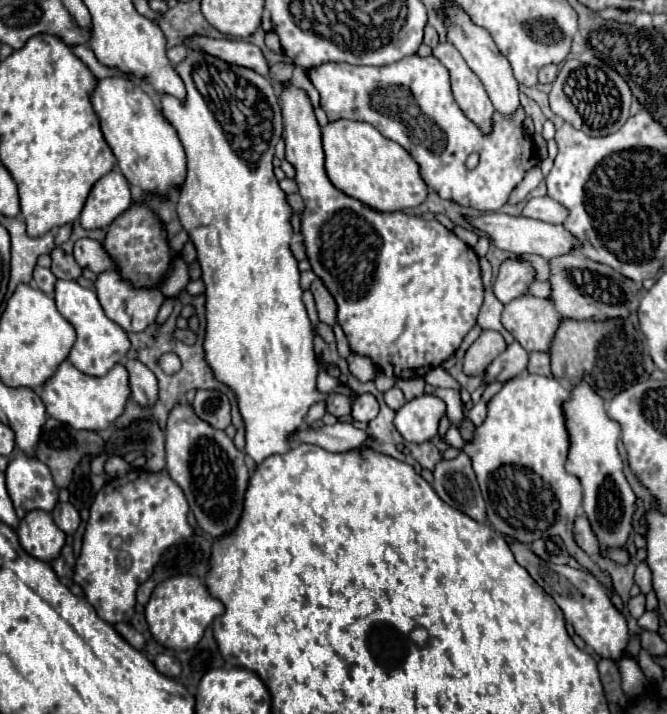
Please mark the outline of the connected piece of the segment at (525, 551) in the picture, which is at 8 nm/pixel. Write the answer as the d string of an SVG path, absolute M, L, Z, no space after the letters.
M504 537L510 551L516 557L516 563L522 565L530 577L558 603L558 607L564 613L564 619L574 627L576 635L584 639L588 647L592 647L602 657L620 657L624 655L626 643L628 643L628 625L622 613L612 605L606 589L594 579L590 573L582 569L574 569L570 565L556 565L550 561L540 559L536 553L532 553L528 543L518 543L512 537Z

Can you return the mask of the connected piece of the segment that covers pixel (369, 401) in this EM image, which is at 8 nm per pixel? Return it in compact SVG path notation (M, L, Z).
M362 393L362 395L356 395L354 404L352 405L352 417L356 421L372 421L374 417L378 415L378 401L372 393Z

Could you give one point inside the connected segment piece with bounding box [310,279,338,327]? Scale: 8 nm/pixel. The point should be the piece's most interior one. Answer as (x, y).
(325, 302)

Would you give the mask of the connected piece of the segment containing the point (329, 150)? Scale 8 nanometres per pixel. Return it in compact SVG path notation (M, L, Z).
M338 119L322 127L322 145L326 155L326 173L332 185L378 211L402 211L408 207L418 207L426 195L428 187L418 175L418 165L406 149L398 143L386 139L376 127L362 121Z

